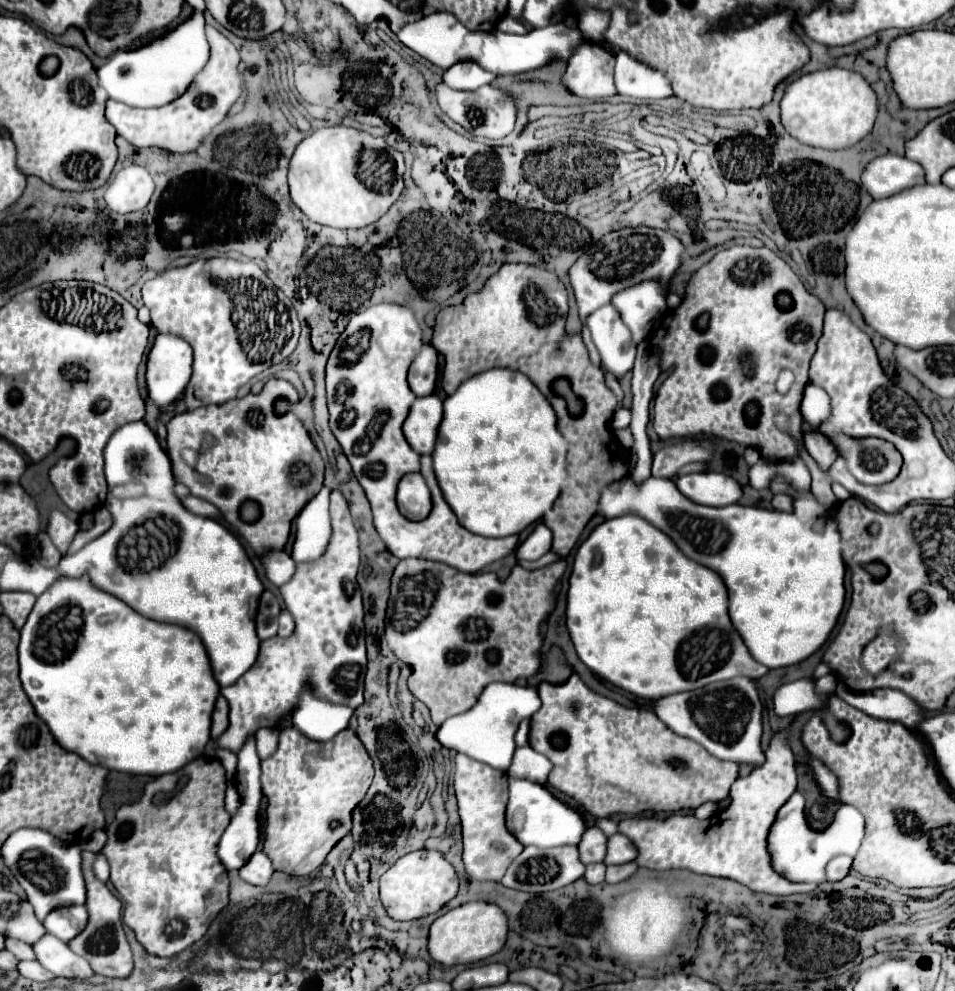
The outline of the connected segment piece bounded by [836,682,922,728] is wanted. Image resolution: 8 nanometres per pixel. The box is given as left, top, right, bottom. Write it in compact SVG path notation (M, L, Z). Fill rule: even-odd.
M838 682L836 694L850 706L882 720L898 720L906 728L916 728L922 720L922 708L912 702L904 692L898 690L874 690L874 692L852 692L848 686Z

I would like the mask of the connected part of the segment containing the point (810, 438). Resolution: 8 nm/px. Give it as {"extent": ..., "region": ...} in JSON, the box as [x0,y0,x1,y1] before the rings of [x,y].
{"extent":[804,432,838,468],"region":[[[806,432],[804,434],[804,446],[810,452],[810,456],[822,466],[828,468],[836,460],[838,452],[836,448],[830,444],[830,440],[826,440],[824,434],[820,432]]]}

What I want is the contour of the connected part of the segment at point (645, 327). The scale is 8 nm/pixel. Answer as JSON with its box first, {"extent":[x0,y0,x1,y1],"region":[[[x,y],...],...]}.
{"extent":[612,278,668,344],"region":[[[650,278],[616,292],[612,306],[618,310],[622,322],[630,330],[634,344],[640,344],[650,332],[652,324],[664,312],[668,312],[662,282],[658,278]]]}

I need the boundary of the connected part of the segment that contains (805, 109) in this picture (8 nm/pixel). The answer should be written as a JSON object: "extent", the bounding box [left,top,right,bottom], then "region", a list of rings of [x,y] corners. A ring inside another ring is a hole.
{"extent":[780,68,878,150],"region":[[[824,68],[790,82],[780,100],[780,120],[784,130],[802,144],[842,150],[860,142],[876,120],[878,100],[870,84],[856,72],[844,68]]]}

